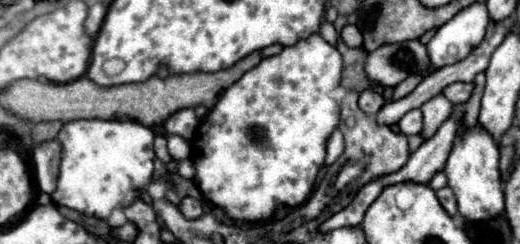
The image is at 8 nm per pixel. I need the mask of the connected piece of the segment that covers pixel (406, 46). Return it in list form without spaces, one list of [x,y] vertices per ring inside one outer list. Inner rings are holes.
[[[419,40],[383,44],[367,54],[365,74],[369,80],[383,86],[397,86],[407,76],[421,72],[429,66],[429,56]]]

